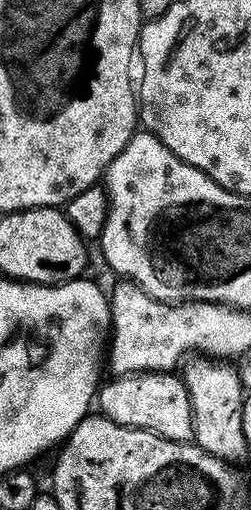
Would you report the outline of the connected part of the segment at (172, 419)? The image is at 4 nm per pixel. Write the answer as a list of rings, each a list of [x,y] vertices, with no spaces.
[[[135,372],[132,376],[105,379],[98,388],[98,404],[99,400],[99,415],[105,416],[108,420],[113,420],[115,424],[121,424],[127,428],[141,428],[183,444],[189,443],[193,439],[194,418],[192,417],[190,396],[184,386],[183,379],[172,372]]]

